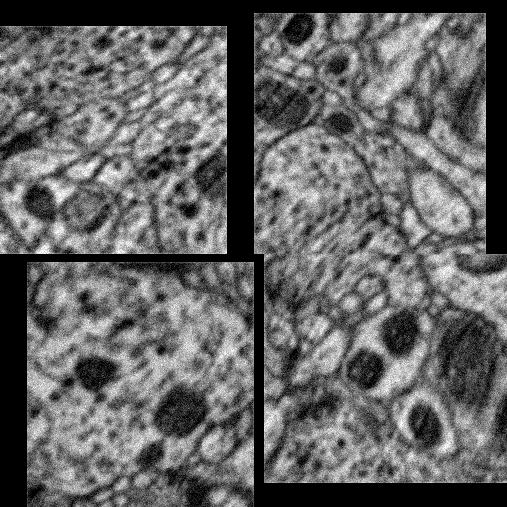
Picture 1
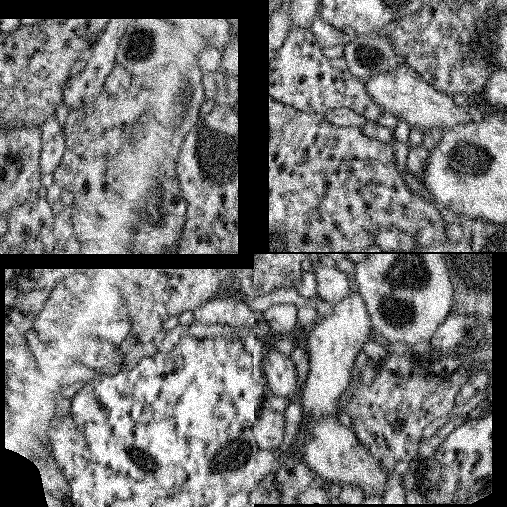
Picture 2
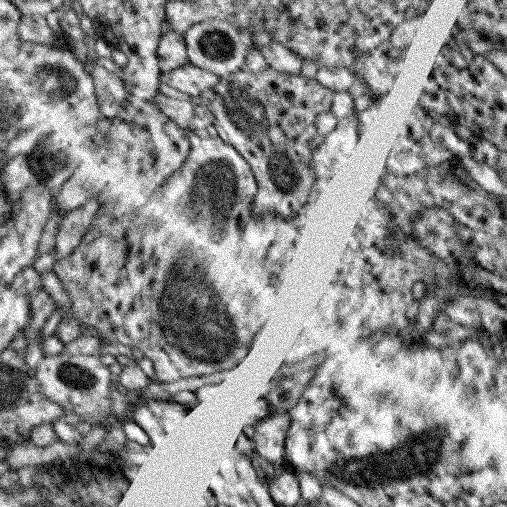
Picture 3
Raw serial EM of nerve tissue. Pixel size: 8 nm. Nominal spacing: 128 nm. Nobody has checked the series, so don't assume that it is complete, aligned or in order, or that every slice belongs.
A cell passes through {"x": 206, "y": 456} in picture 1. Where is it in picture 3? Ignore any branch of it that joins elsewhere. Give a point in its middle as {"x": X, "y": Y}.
{"x": 287, "y": 489}

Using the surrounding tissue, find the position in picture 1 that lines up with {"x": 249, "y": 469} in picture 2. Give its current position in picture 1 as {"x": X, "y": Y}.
{"x": 185, "y": 439}

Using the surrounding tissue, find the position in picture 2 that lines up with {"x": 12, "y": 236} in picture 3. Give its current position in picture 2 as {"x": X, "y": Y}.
{"x": 432, "y": 106}

